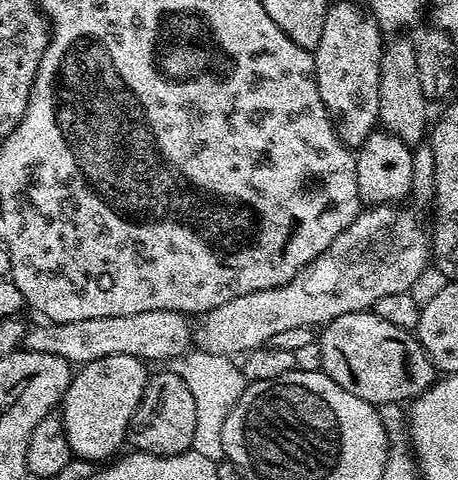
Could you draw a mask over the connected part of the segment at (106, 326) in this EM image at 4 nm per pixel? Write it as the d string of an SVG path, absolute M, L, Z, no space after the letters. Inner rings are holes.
M142 311L138 315L102 315L102 319L74 319L74 323L39 323L24 334L23 348L58 355L79 367L106 355L134 355L139 361L168 361L180 357L194 341L194 325L178 311Z

